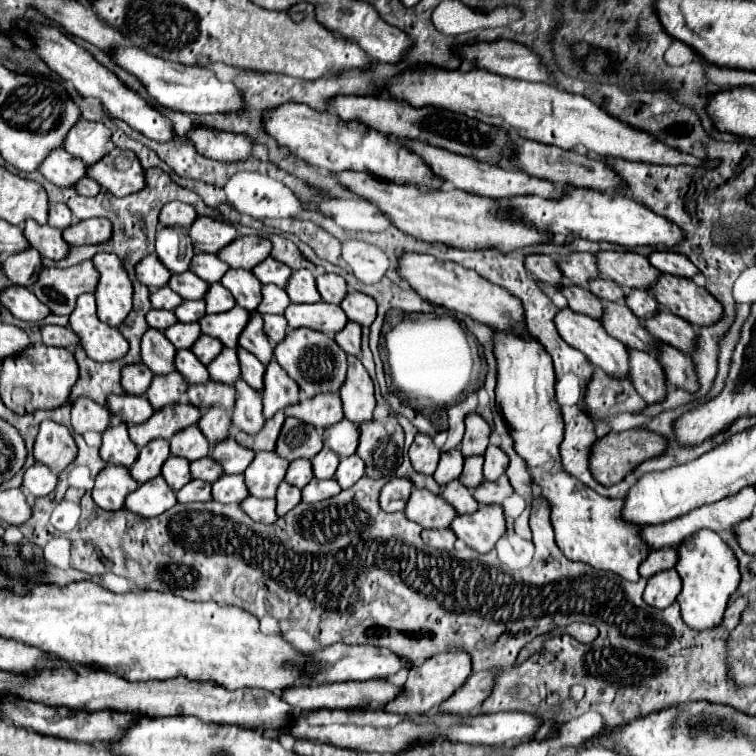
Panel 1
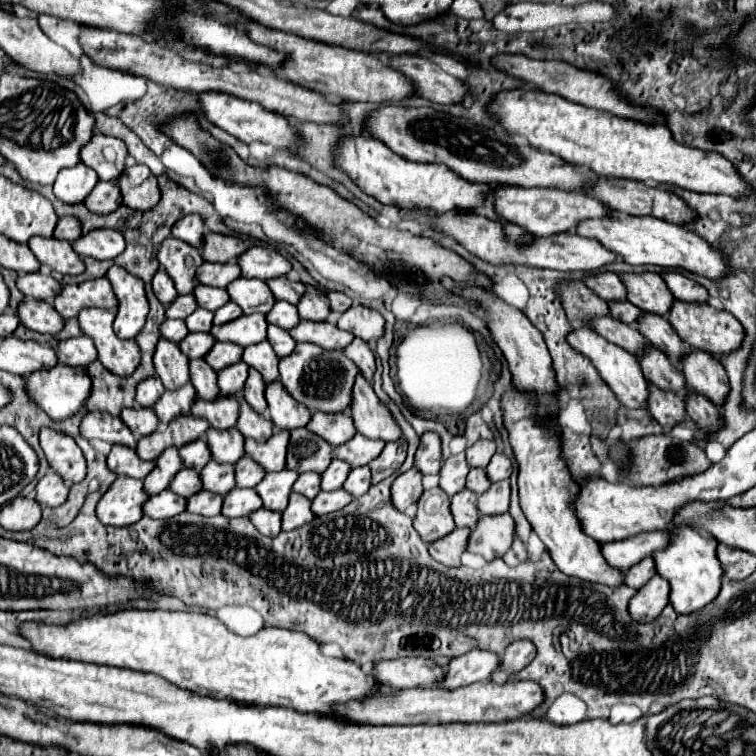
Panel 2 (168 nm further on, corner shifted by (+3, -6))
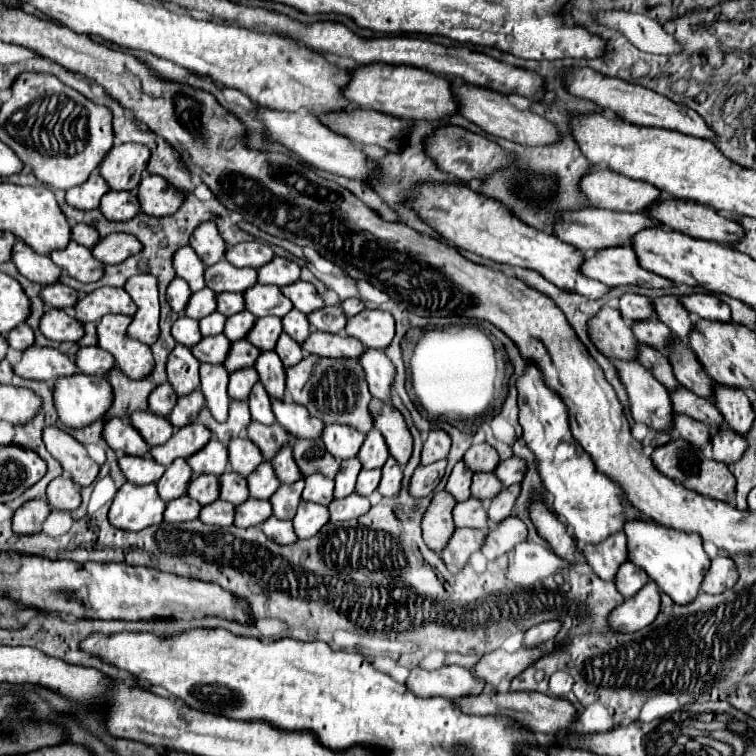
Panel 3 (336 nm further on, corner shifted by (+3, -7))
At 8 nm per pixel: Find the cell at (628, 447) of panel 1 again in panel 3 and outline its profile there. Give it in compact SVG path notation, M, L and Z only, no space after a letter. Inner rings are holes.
M681 438L677 440L669 440L667 444L663 446L657 446L651 454L651 460L655 464L655 468L665 474L667 478L683 484L685 488L691 488L703 496L709 496L709 498L715 498L715 500L725 500L725 494L733 490L735 486L735 480L733 480L733 474L729 472L727 464L723 462L717 462L717 460L711 460L711 458L705 458L701 454L701 450Z

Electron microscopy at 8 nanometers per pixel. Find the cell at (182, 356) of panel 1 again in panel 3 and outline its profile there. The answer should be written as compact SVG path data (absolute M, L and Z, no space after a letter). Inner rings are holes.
M201 364L201 392L213 418L225 422L231 398L227 396L229 372L221 364Z

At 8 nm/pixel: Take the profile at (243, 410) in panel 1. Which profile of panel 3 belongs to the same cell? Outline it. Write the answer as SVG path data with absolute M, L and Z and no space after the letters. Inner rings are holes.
M251 420L249 428L247 428L247 438L253 440L257 444L257 448L261 448L265 460L273 458L273 452L277 452L277 448L285 442L289 442L289 434L275 422L273 426L265 426L261 422Z

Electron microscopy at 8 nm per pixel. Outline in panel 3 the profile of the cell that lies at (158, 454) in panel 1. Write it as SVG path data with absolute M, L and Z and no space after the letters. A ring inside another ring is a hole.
M175 460L173 464L167 466L165 474L157 482L157 494L161 500L169 502L173 498L179 498L191 480L191 468L185 460Z

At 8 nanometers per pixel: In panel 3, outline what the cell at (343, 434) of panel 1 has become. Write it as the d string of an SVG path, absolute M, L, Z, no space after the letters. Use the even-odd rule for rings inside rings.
M373 428L367 434L357 458L363 464L363 468L381 468L385 464L385 460L389 458L389 448L379 430Z

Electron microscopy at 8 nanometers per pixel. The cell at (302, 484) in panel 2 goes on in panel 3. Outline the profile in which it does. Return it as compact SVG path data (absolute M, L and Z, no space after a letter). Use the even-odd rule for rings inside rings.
M313 474L313 476L305 478L303 500L327 506L329 500L333 500L333 480L329 480L321 474Z

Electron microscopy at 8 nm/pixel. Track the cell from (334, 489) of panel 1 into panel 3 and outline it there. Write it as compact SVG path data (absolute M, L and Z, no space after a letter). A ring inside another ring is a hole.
M351 494L347 498L335 498L331 500L329 508L329 518L331 522L339 522L339 520L353 520L355 516L361 516L369 510L369 500L359 496L359 494Z

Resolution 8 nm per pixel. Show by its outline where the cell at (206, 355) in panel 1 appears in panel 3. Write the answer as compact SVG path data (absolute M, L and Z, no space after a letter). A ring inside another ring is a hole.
M237 340L231 344L223 366L227 372L235 372L239 368L253 366L253 360L257 360L259 354L261 354L261 350L253 348L253 344L249 344L247 340Z

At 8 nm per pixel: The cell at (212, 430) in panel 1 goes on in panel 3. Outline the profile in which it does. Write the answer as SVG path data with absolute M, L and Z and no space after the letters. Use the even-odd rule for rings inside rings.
M237 436L237 440L229 440L227 450L231 470L241 476L247 476L249 472L253 472L253 468L257 468L257 464L263 462L261 450L249 438Z

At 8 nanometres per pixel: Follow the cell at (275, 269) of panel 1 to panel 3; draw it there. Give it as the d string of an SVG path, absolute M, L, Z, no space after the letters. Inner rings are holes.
M297 280L297 282L293 282L293 284L283 286L281 292L283 292L283 294L293 302L293 306L295 306L297 310L301 310L303 314L309 314L309 312L319 310L321 306L325 306L323 300L319 298L315 286L309 284L309 282L303 282L303 280Z

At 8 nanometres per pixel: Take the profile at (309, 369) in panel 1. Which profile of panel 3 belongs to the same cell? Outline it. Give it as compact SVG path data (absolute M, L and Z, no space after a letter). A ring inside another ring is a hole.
M307 354L299 364L285 370L287 372L287 390L293 402L303 404L315 418L325 424L347 424L361 432L369 432L373 428L373 420L369 416L369 400L371 394L367 390L365 374L355 358L323 358L315 354Z

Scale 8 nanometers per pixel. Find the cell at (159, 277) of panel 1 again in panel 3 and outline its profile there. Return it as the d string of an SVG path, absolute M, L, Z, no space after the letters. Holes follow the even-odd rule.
M175 276L175 278L169 282L169 286L167 286L167 302L169 302L169 306L171 306L175 312L183 312L189 296L191 296L191 290L189 290L189 286L185 284L185 280L179 278L179 276Z

